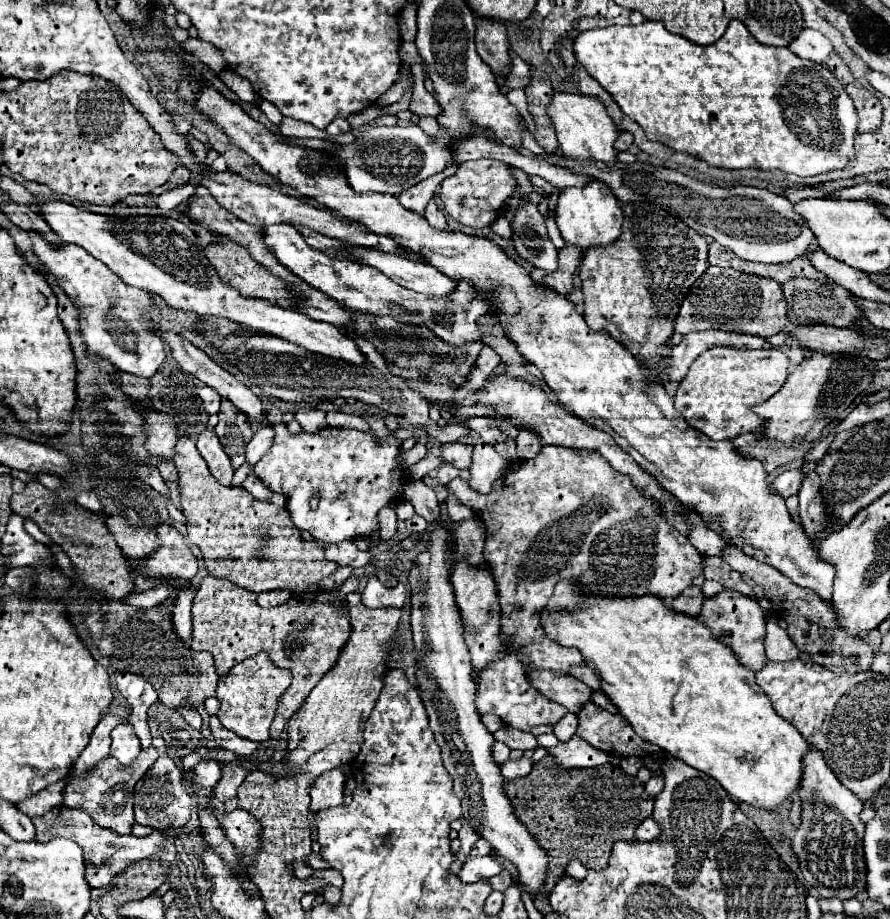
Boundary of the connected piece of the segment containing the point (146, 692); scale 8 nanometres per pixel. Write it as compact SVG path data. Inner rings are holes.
M116 673L116 685L120 689L120 693L124 695L124 699L128 701L132 713L128 717L128 721L132 723L142 749L152 745L152 735L148 729L148 721L146 721L146 711L148 707L158 699L154 687L142 679L140 675L134 673Z

